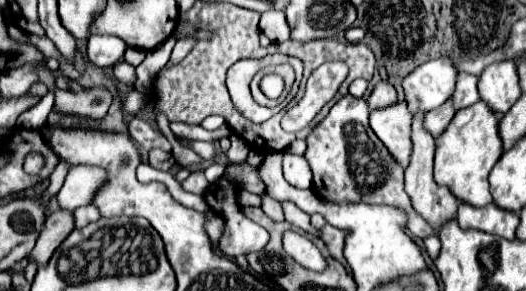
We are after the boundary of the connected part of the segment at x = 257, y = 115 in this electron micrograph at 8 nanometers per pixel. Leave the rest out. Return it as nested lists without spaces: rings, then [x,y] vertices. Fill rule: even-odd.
[[[281,53],[267,55],[260,59],[238,60],[236,64],[232,64],[232,68],[228,70],[228,92],[232,96],[232,102],[236,106],[236,110],[246,116],[252,122],[264,122],[268,118],[272,118],[274,114],[278,114],[278,108],[264,108],[260,104],[256,104],[256,100],[250,94],[250,80],[252,76],[262,70],[264,66],[276,66],[278,63],[288,63],[294,66],[294,70],[302,70],[302,62],[293,56],[287,56]]]

